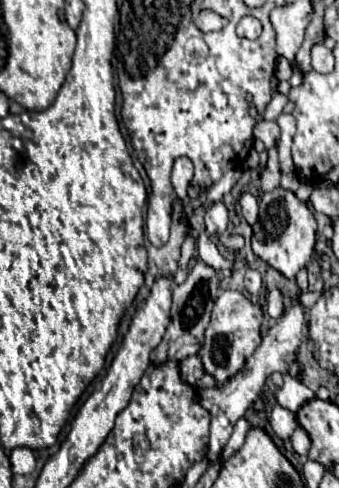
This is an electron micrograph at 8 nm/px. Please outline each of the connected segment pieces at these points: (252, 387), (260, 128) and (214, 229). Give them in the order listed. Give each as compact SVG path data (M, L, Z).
M295 303L279 317L277 325L273 325L269 329L269 333L263 337L263 343L259 345L259 349L247 359L243 371L239 371L223 387L211 387L211 389L199 391L199 403L211 413L211 441L209 441L209 449L205 455L205 457L209 457L209 465L217 463L223 445L229 441L233 425L245 415L245 411L251 407L251 403L259 397L259 393L263 391L265 379L275 371L279 371L279 373L287 371L287 363L297 355L297 349L301 345L303 325L305 325L305 307L301 303Z
M261 119L257 125L255 125L255 137L257 139L261 139L263 143L265 143L265 147L271 149L273 145L277 145L277 141L279 141L279 135L281 135L281 131L279 131L279 125L275 123L275 121L265 121L265 119Z
M213 203L205 211L205 225L207 233L223 233L227 229L227 207L223 203Z

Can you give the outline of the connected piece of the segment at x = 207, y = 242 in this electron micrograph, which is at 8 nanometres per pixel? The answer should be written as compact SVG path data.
M201 234L198 238L198 254L199 257L209 266L217 270L230 269L234 265L234 261L225 260L217 250L216 245L209 239L207 234Z

